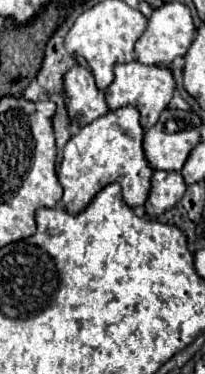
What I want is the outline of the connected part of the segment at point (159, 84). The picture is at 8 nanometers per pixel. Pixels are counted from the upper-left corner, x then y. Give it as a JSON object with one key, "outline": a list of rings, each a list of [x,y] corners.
{"outline":[[[131,61],[131,63],[115,65],[113,73],[115,73],[115,79],[105,91],[105,101],[107,101],[109,109],[133,105],[141,113],[141,127],[145,131],[151,129],[157,123],[159,113],[169,105],[169,101],[173,97],[175,79],[173,79],[171,69],[161,69],[161,67],[155,67],[155,65],[143,65],[139,61]]]}

